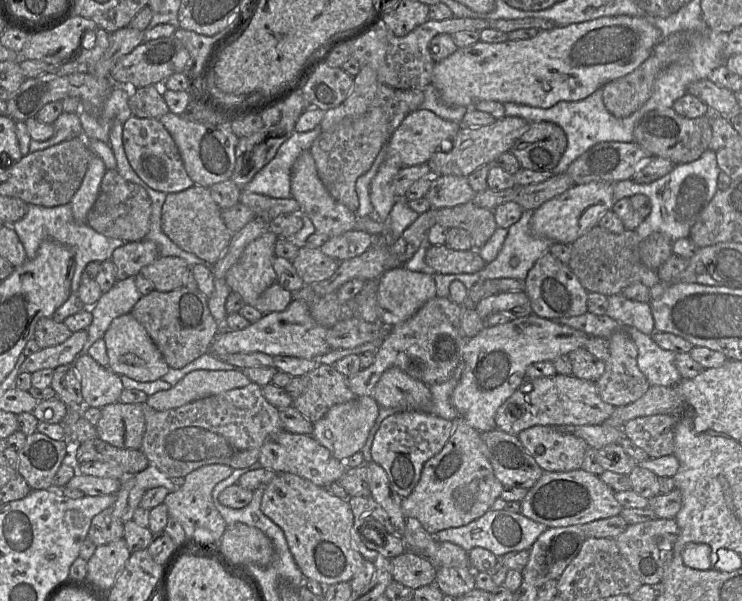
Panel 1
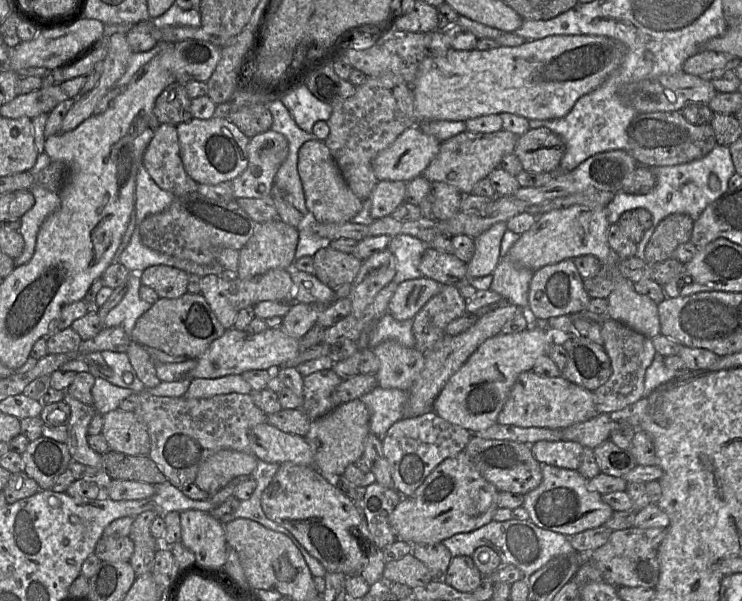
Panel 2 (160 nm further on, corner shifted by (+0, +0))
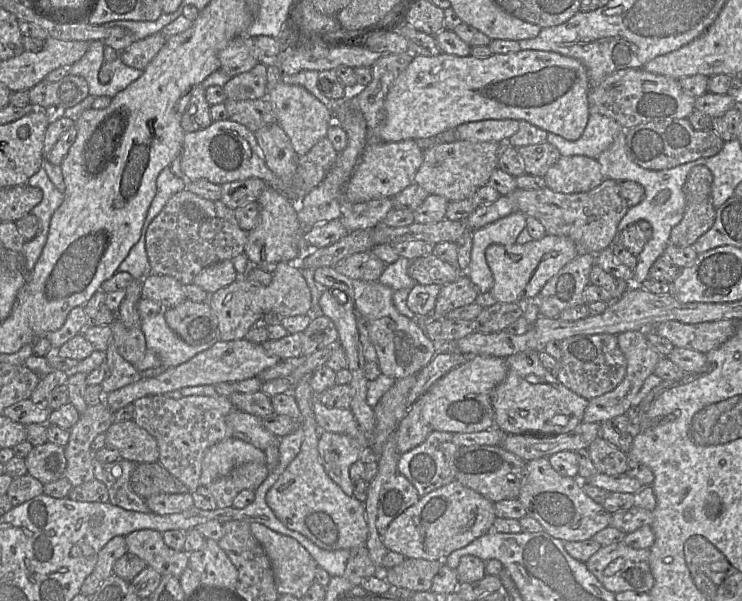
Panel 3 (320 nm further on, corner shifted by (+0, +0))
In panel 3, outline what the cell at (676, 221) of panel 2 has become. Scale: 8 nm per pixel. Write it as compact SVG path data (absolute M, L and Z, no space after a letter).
M703 165L693 167L684 184L686 208L681 221L673 227L669 244L692 246L714 224L716 208L711 201L713 175Z

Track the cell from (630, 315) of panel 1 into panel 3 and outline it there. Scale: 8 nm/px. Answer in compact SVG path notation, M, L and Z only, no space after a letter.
M546 234L541 239L532 239L520 245L515 243L512 245L489 245L485 250L485 259L494 279L490 293L497 302L516 304L524 302L526 299L537 296L546 282L577 256L575 243L565 236Z

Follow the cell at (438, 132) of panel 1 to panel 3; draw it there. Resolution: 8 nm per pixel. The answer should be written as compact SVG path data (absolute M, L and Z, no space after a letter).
M414 139L367 145L349 179L344 204L353 205L379 198L393 198L410 184L423 161L424 149Z

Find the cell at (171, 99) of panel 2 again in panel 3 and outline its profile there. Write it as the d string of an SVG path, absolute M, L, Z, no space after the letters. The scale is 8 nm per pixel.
M196 85L184 94L177 103L177 112L184 132L195 132L210 126L213 122L210 107L202 85Z

